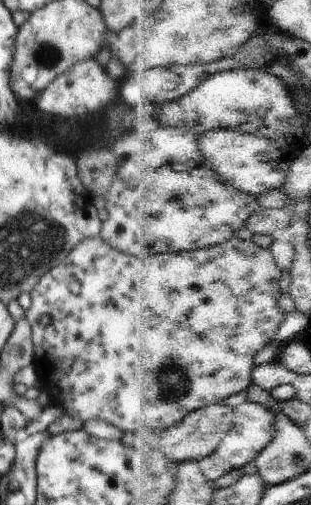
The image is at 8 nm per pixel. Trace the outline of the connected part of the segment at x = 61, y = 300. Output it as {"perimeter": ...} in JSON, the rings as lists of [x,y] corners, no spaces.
{"perimeter":[[[100,236],[85,239],[71,249],[63,263],[58,263],[57,267],[47,271],[30,293],[31,307],[24,311],[27,321],[31,323],[34,345],[33,366],[30,370],[38,375],[38,380],[43,383],[42,390],[47,391],[51,397],[50,402],[63,407],[64,415],[79,417],[83,422],[101,419],[119,427],[122,432],[126,432],[129,439],[154,439],[156,436],[159,438],[161,433],[178,427],[179,423],[194,411],[225,401],[233,395],[245,392],[254,384],[257,355],[269,346],[271,341],[275,341],[290,314],[279,305],[283,295],[281,279],[283,268],[275,259],[274,252],[269,247],[257,245],[251,239],[242,240],[235,236],[225,243],[205,249],[154,256],[125,255],[109,243],[105,243]]]}

